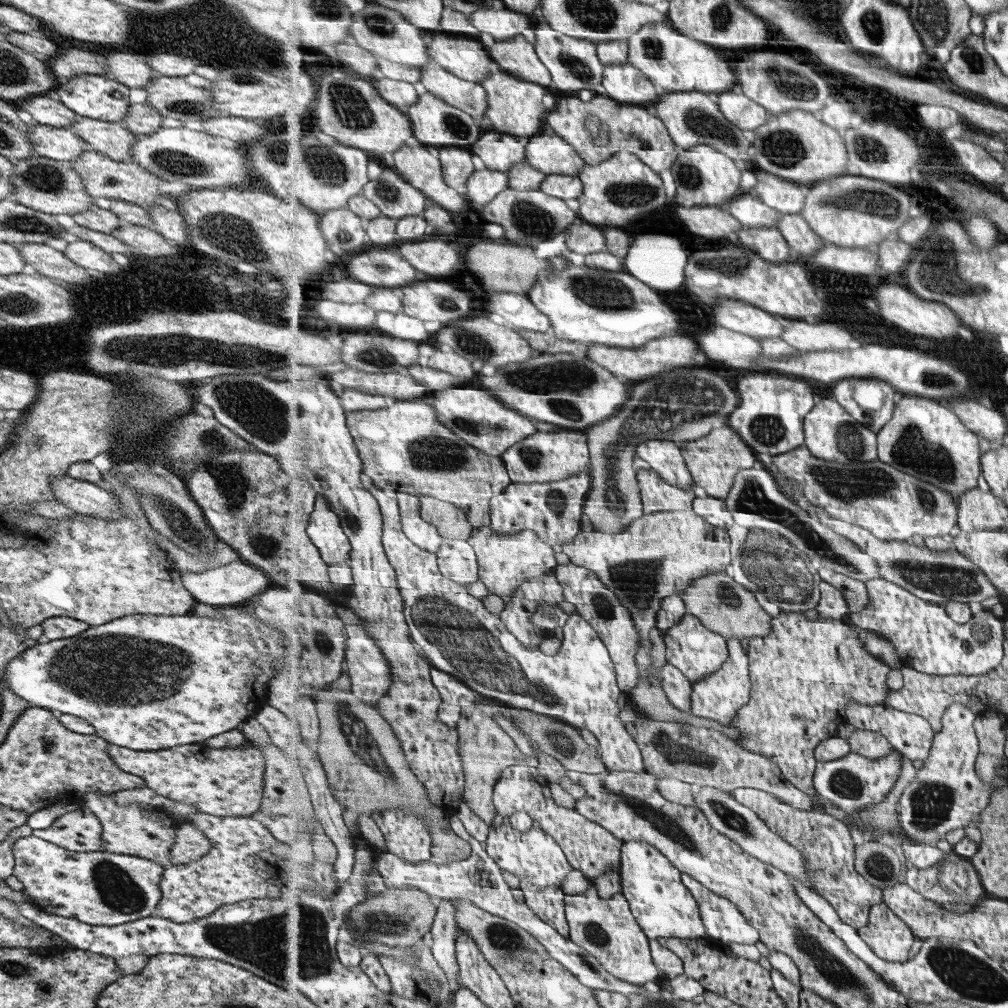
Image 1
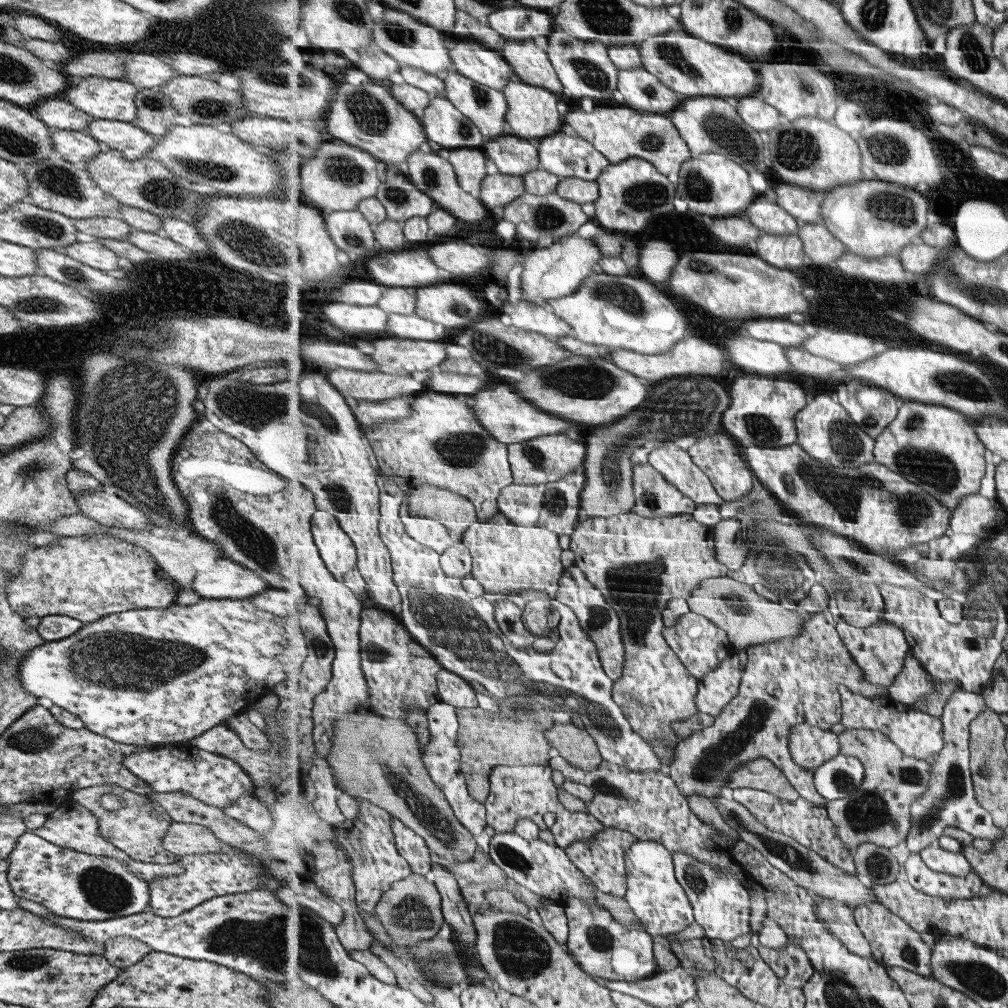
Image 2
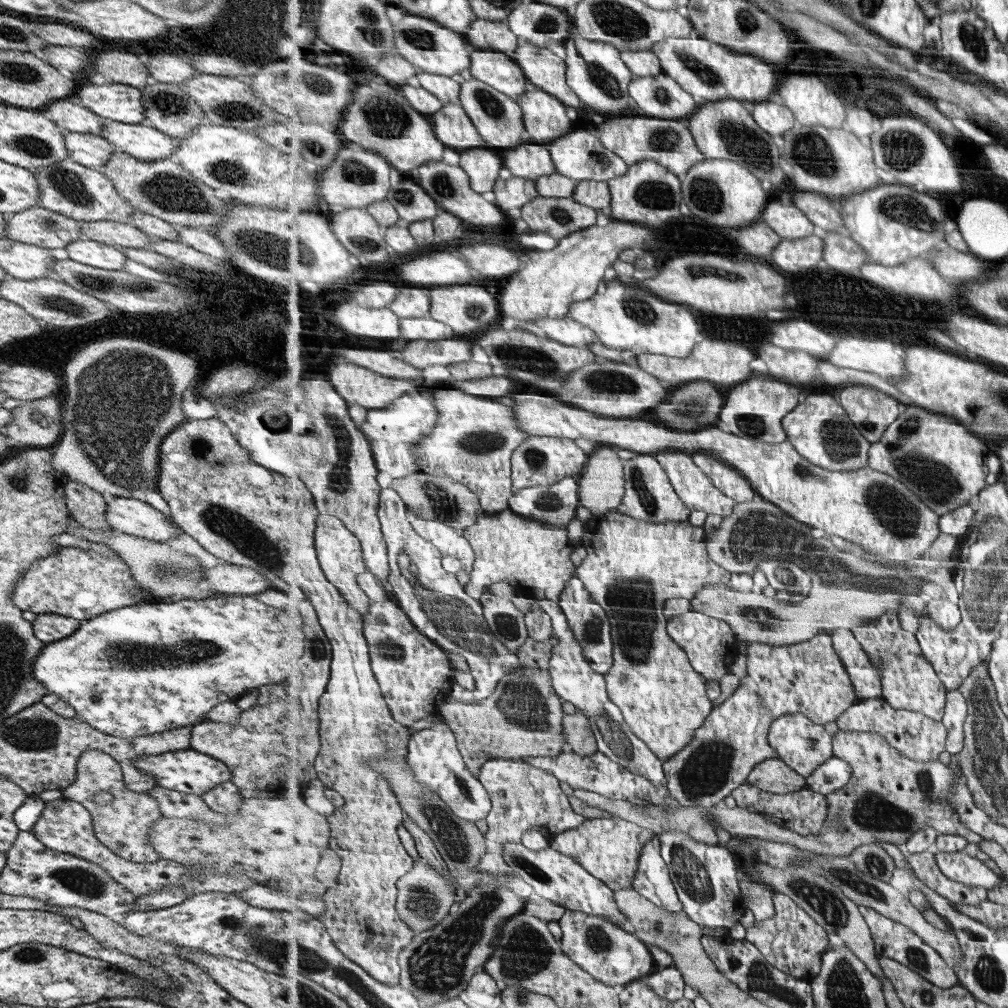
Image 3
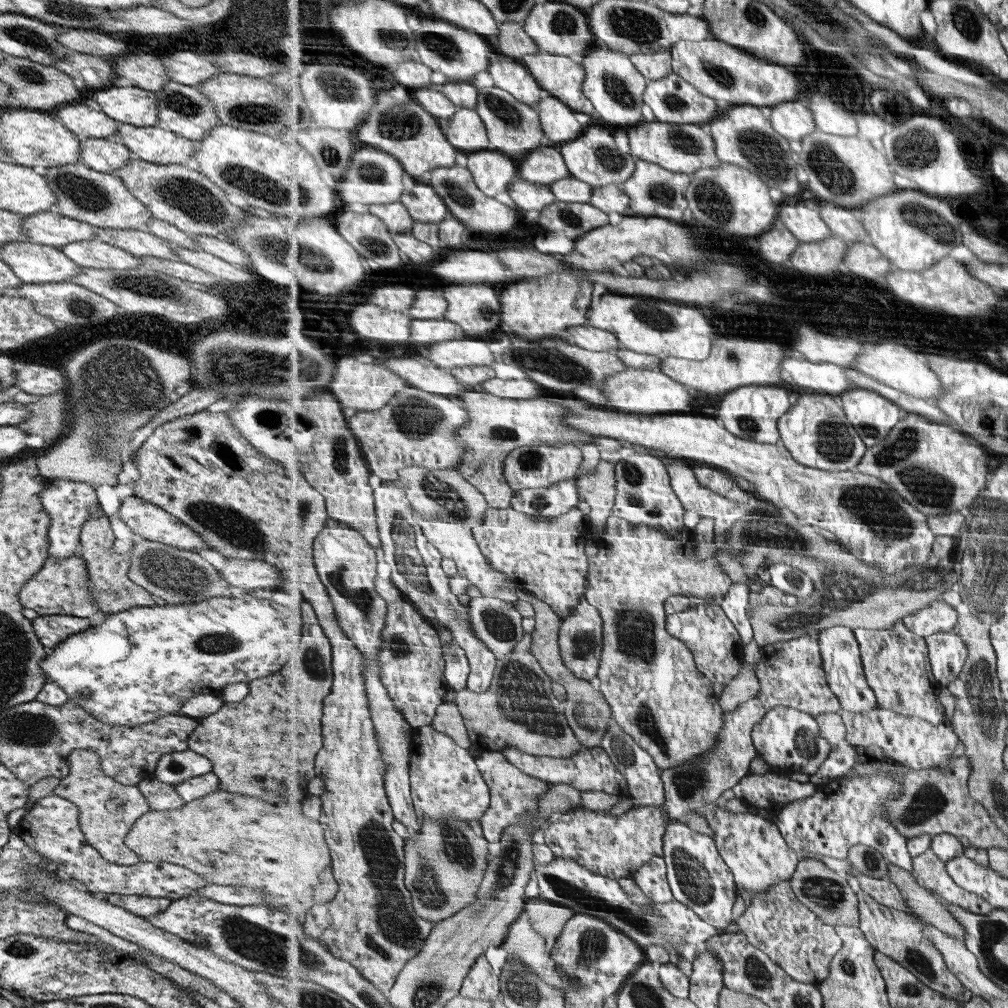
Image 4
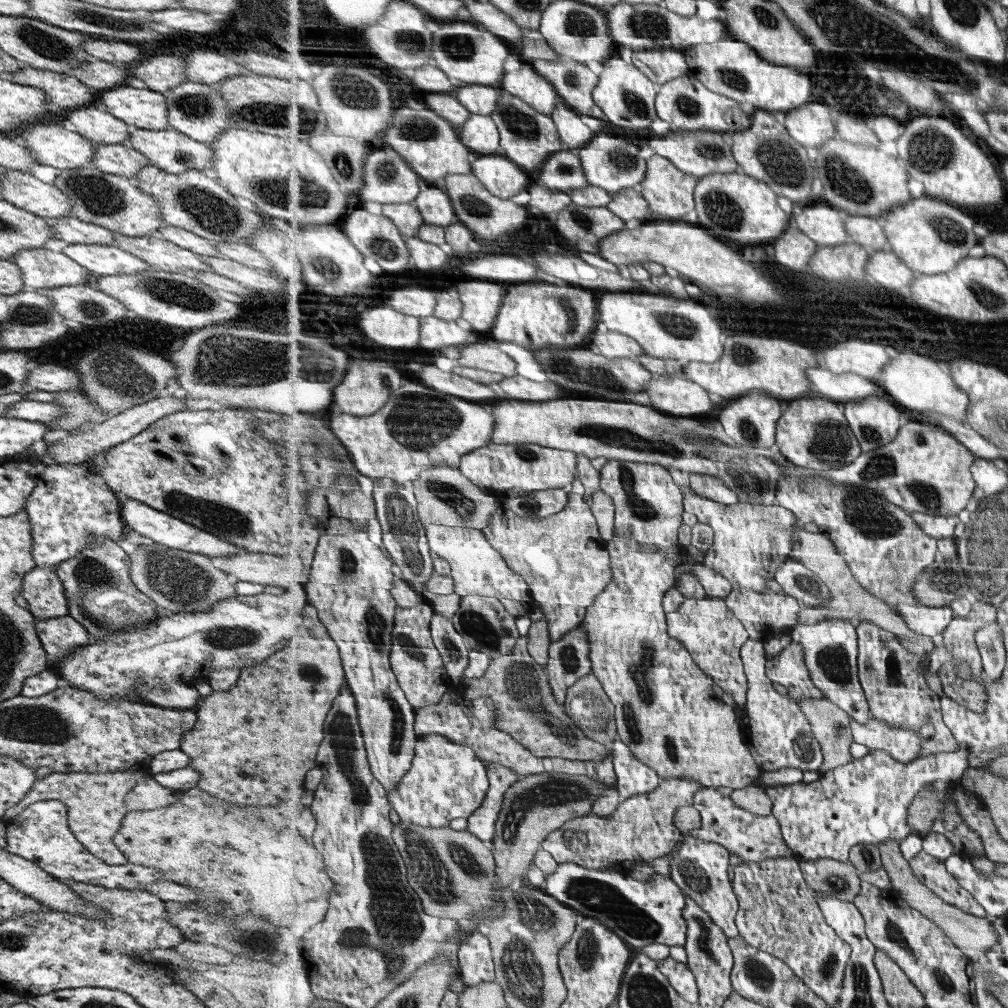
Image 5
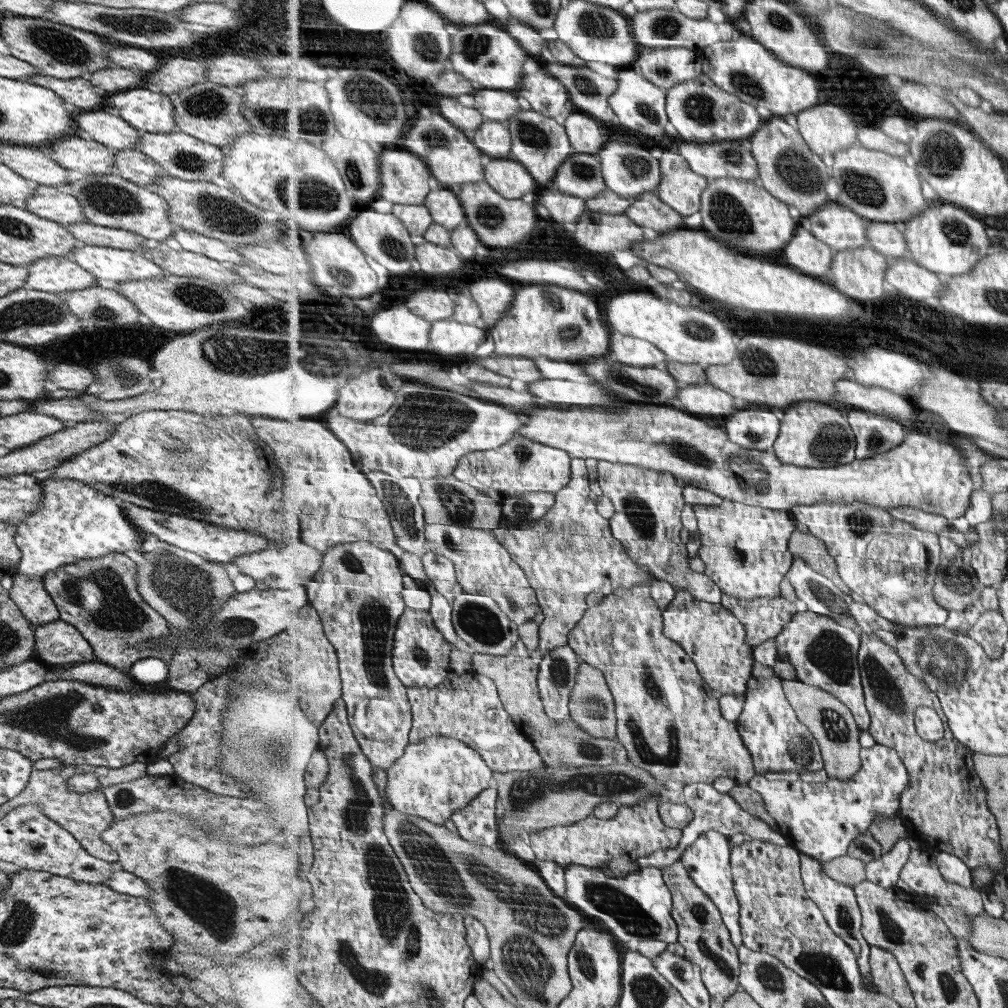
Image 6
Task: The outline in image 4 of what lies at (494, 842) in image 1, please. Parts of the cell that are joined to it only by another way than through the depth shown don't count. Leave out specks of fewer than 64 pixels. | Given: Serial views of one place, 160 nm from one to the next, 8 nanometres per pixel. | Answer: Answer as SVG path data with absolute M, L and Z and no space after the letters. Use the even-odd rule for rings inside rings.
M557 856L549 864L538 863L534 877L540 886L540 896L557 905L572 908L576 914L596 916L608 922L615 929L625 933L641 947L649 945L695 944L701 946L712 936L719 935L721 930L703 920L689 905L677 899L668 903L653 903L642 907L634 903L630 894L620 881L613 877L593 872L585 865L568 857Z

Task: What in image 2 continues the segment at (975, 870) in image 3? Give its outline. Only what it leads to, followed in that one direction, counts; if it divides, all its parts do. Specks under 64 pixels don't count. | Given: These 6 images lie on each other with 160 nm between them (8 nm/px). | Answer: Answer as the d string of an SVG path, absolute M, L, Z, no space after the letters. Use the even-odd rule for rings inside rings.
M937 846L925 848L921 858L926 866L938 873L953 876L969 876L974 872L974 866L963 856L962 852L947 852Z

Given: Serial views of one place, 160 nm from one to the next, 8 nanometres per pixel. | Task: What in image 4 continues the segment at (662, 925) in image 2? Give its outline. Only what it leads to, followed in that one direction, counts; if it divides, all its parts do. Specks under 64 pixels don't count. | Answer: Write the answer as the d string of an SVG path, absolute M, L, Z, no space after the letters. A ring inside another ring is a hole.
M654 856L633 877L651 902L665 904L675 899L668 881L668 865L664 857Z

